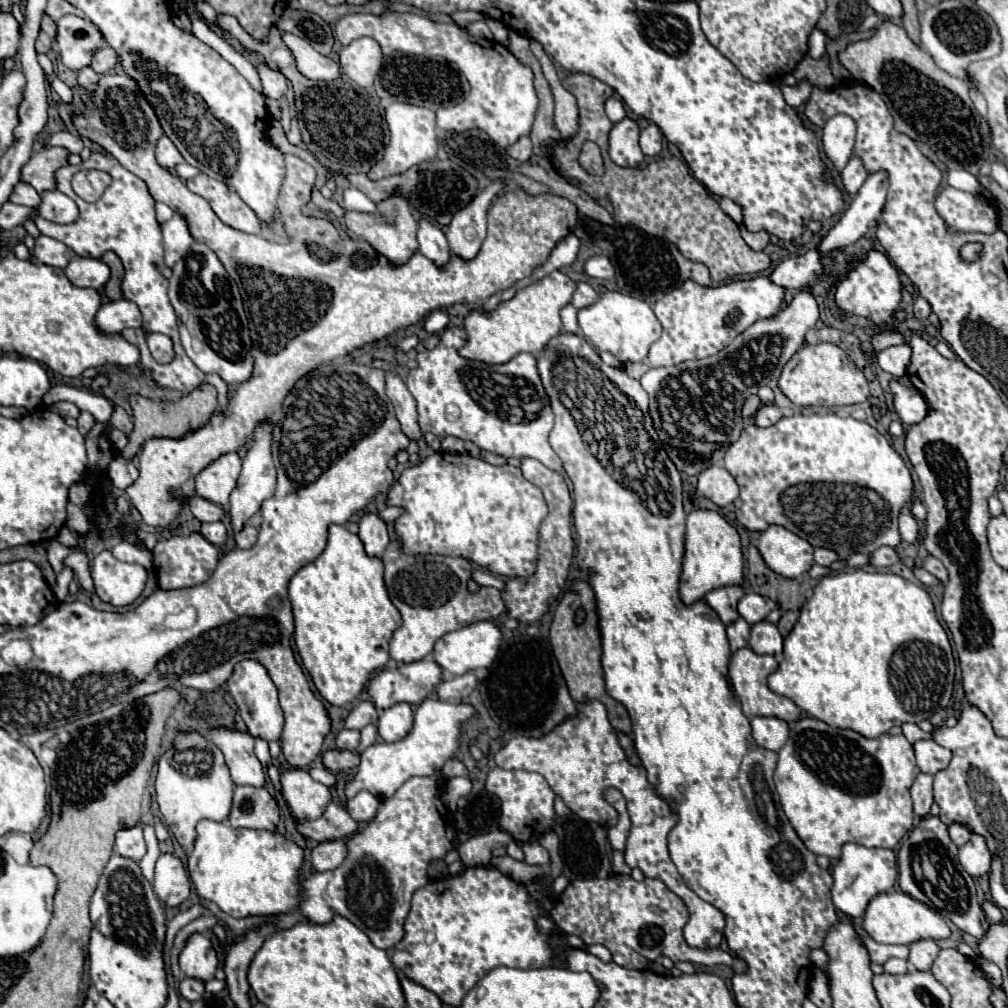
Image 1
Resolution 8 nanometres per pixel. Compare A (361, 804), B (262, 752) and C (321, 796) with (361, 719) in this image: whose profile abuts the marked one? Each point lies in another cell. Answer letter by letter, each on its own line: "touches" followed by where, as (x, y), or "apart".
A: apart
B: apart
C: apart

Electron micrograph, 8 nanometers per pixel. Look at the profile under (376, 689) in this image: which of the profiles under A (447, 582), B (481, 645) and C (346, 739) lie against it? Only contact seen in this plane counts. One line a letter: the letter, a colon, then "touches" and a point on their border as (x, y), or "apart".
A: touches (413, 661)
B: touches (439, 664)
C: apart

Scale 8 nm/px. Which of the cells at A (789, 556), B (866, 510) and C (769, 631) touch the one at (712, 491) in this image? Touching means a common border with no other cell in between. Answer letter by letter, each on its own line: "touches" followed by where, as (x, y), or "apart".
A: apart
B: touches (735, 481)
C: apart

